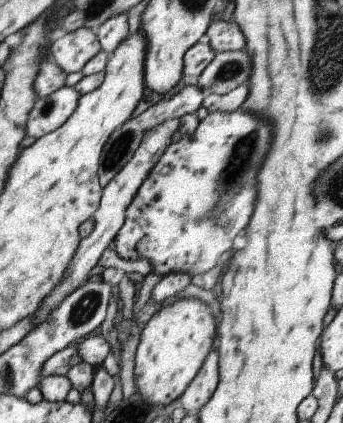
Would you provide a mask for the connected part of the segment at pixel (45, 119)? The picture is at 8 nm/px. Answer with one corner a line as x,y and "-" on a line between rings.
65,86
44,98
37,98
24,125
26,136
37,139
62,126
74,112
78,98
78,92

